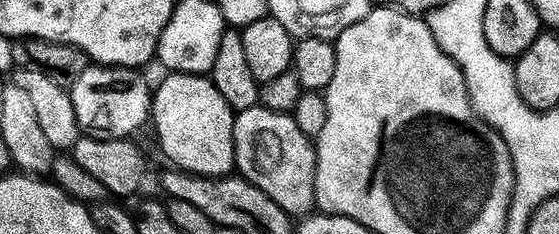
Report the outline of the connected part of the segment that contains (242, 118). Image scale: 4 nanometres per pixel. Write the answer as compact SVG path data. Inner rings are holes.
M262 106L240 109L233 117L233 159L236 171L263 190L291 217L304 218L314 211L317 202L317 149L314 141L299 130L289 112L276 112Z

